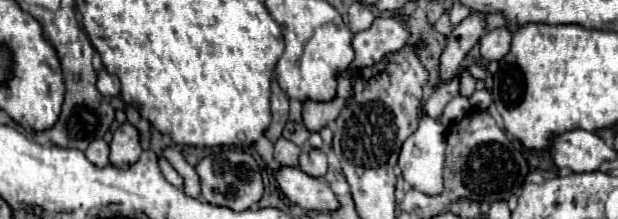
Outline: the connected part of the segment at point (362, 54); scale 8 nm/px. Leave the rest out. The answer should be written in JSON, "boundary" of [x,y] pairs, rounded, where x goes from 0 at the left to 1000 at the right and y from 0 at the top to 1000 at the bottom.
{"boundary":[[[613,78],[594,142],[584,142],[571,169],[571,306],[600,306],[617,279],[626,242],[652,224],[652,205],[662,205],[662,142],[646,114],[636,78]]]}

